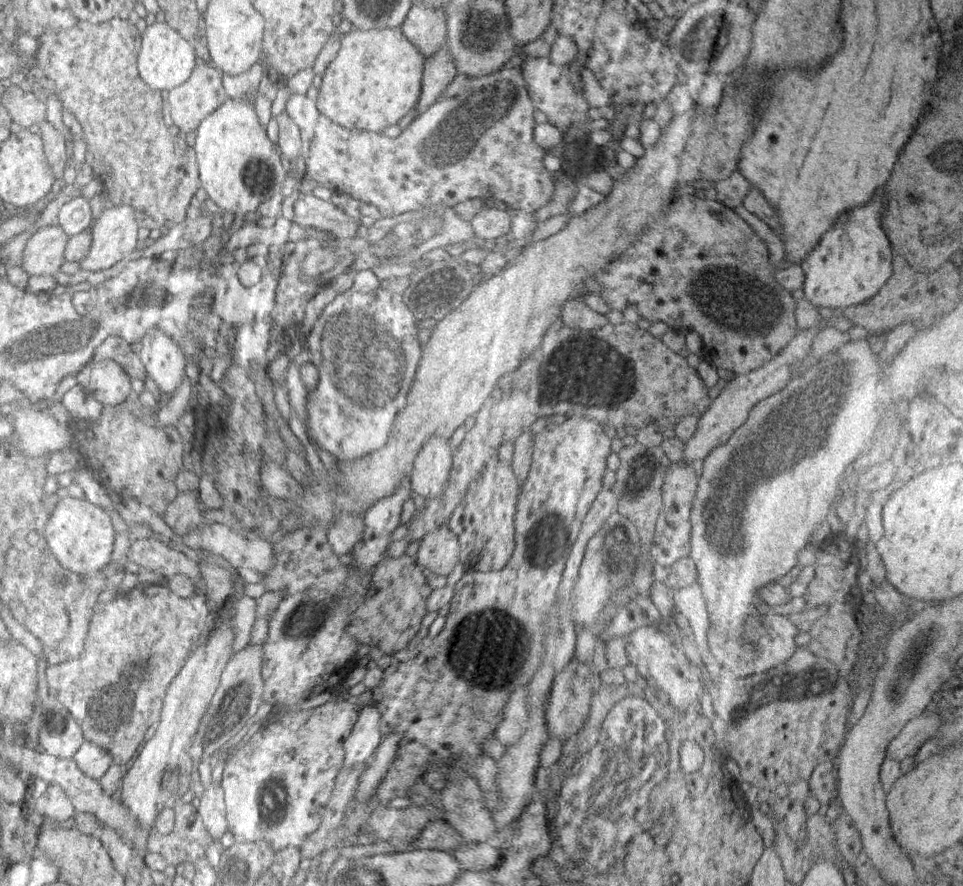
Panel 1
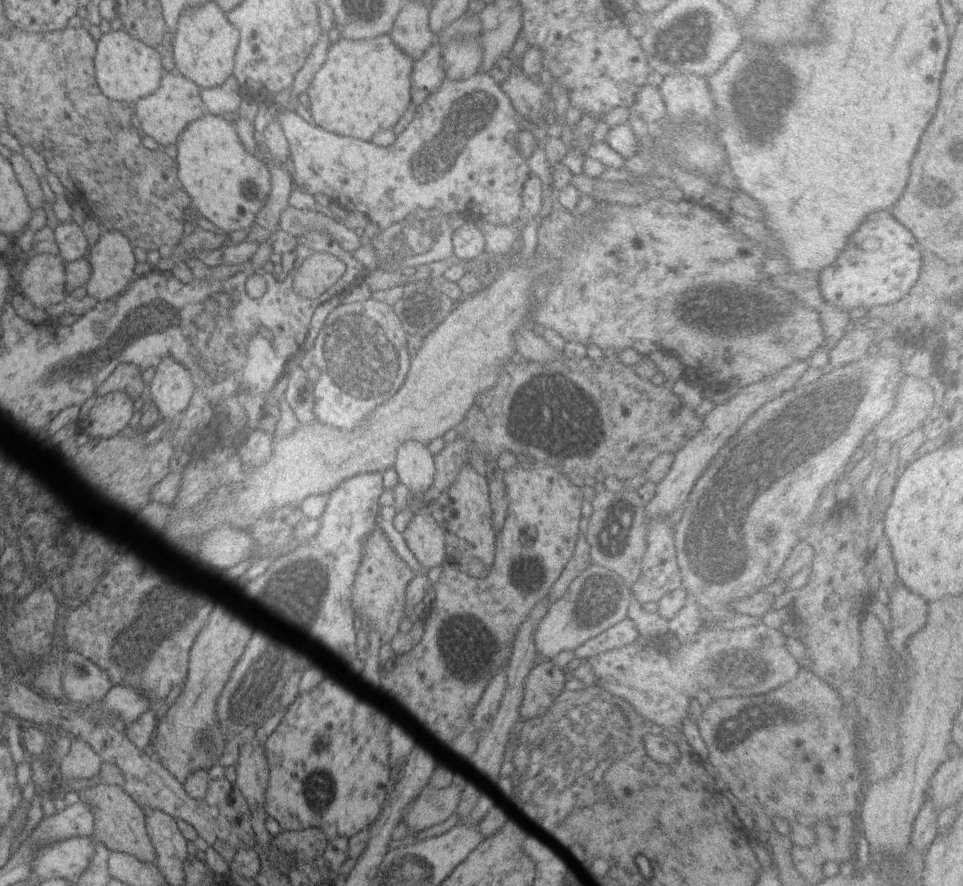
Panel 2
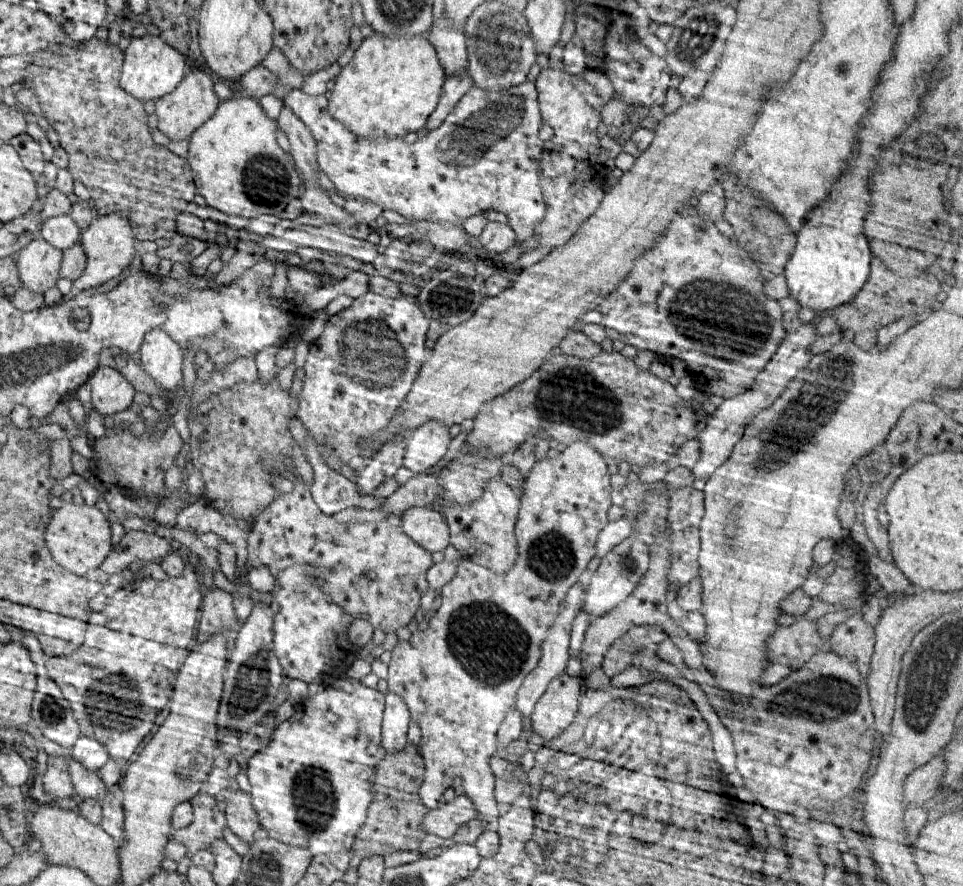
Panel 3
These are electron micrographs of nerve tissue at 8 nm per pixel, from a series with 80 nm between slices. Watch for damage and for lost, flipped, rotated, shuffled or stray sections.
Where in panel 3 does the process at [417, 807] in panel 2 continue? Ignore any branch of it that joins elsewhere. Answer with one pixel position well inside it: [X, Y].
[443, 822]

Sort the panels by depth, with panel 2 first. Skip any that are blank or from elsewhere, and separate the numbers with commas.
2, 1, 3

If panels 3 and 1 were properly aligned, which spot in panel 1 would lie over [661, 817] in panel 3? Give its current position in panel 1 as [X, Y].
[678, 819]

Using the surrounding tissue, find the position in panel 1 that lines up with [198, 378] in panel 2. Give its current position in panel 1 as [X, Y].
[188, 364]

